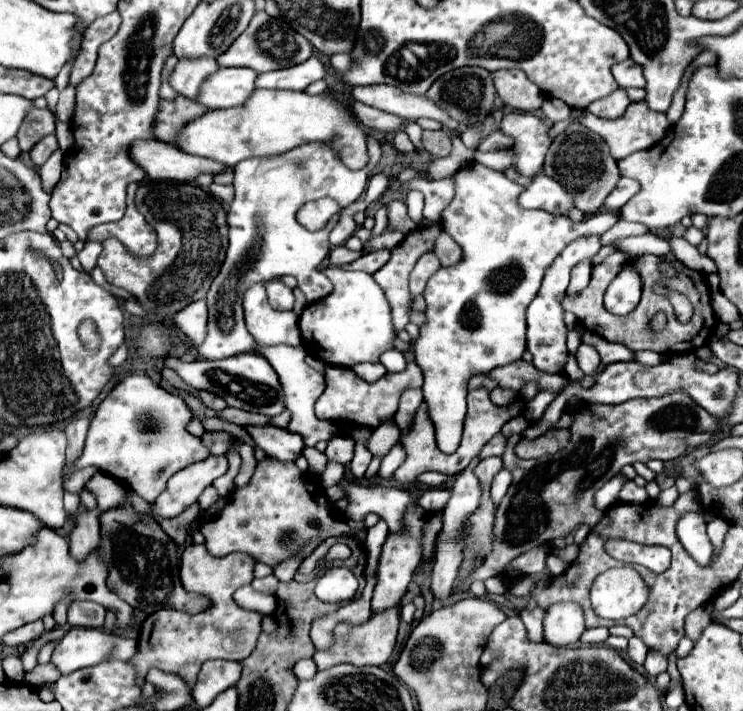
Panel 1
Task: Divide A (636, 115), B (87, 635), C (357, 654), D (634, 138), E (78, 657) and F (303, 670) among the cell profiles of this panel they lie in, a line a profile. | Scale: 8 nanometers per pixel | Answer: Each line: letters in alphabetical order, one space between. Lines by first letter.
A D
B E
C
F

